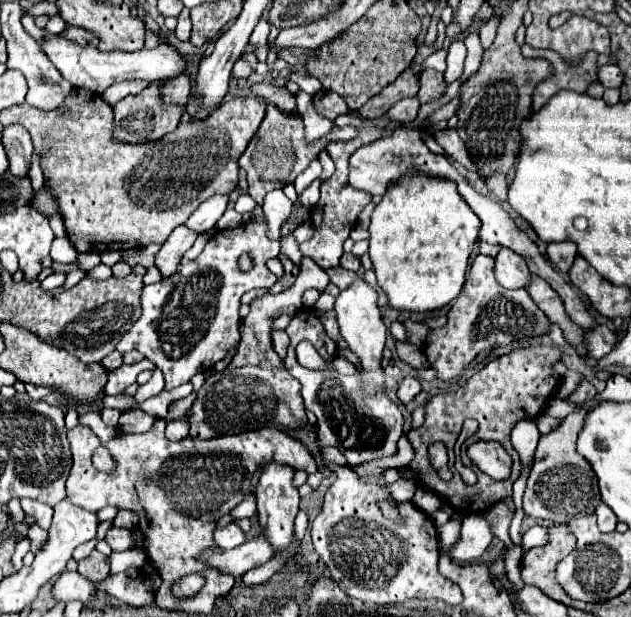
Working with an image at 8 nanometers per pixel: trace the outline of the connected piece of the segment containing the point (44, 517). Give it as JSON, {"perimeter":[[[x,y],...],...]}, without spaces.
{"perimeter":[[[21,498],[21,508],[25,514],[31,514],[37,518],[37,524],[41,528],[49,528],[51,526],[51,516],[53,516],[53,508],[51,506],[45,506],[45,504],[39,504],[39,502],[33,502],[33,500],[27,500],[27,498]]]}

